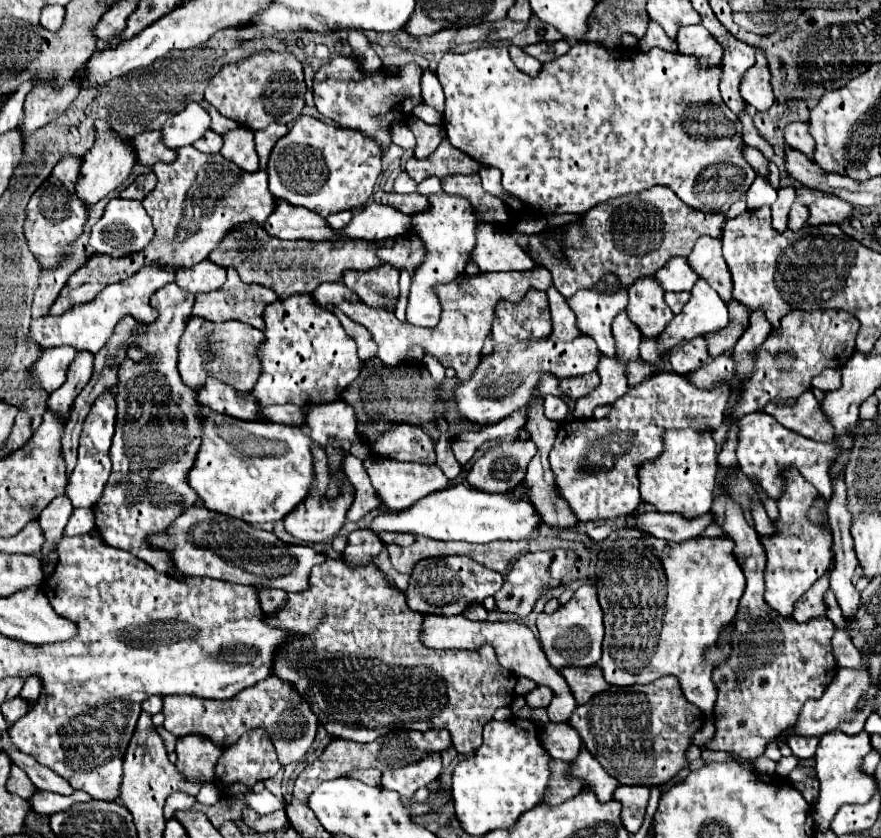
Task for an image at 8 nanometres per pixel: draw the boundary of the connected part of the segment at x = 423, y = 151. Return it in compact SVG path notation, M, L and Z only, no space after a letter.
M412 119L410 121L410 129L416 137L416 149L414 149L414 157L428 157L434 147L438 147L438 143L442 141L442 127L440 125L426 125L420 119Z

